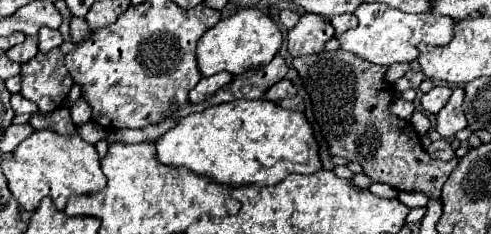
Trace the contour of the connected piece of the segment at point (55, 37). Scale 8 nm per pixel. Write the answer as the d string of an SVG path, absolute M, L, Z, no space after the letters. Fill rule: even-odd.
M41 28L39 34L39 52L51 52L53 48L59 48L63 44L63 38L59 34L59 30L53 30L53 28Z

